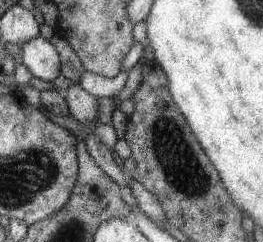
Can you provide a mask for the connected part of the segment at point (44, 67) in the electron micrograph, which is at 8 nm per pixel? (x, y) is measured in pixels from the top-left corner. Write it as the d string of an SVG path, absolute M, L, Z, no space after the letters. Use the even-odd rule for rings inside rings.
M41 36L31 38L19 46L21 64L25 66L31 77L41 81L52 82L60 74L60 62L57 50Z

